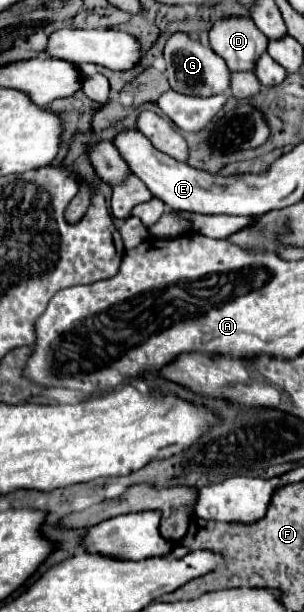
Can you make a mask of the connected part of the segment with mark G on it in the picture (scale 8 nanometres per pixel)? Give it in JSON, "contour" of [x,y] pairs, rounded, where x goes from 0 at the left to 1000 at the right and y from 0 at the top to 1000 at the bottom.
{"contour":[[[569,54],[536,80],[536,93],[549,100],[549,129],[563,145],[648,158],[694,158],[740,152],[760,139],[760,116],[740,100],[681,74],[628,64],[615,54]]]}

